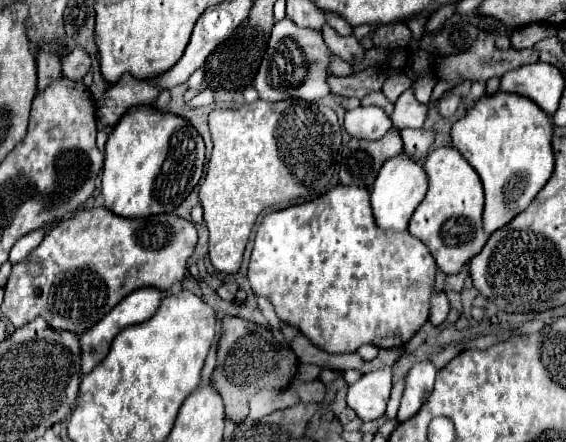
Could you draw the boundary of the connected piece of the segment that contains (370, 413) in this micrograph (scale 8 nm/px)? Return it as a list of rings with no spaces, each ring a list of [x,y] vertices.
[[[383,366],[369,374],[363,374],[355,384],[347,390],[347,406],[355,410],[357,418],[363,422],[379,420],[385,414],[385,406],[391,392],[393,368]]]

